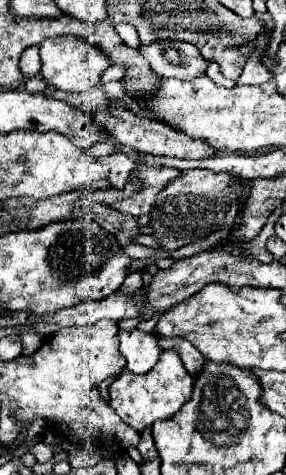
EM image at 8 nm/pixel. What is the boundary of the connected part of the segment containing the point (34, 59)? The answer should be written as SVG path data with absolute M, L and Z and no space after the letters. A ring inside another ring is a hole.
M32 47L32 49L26 49L22 53L22 59L20 59L20 71L26 75L26 77L36 77L40 73L40 53L38 53L38 47Z

